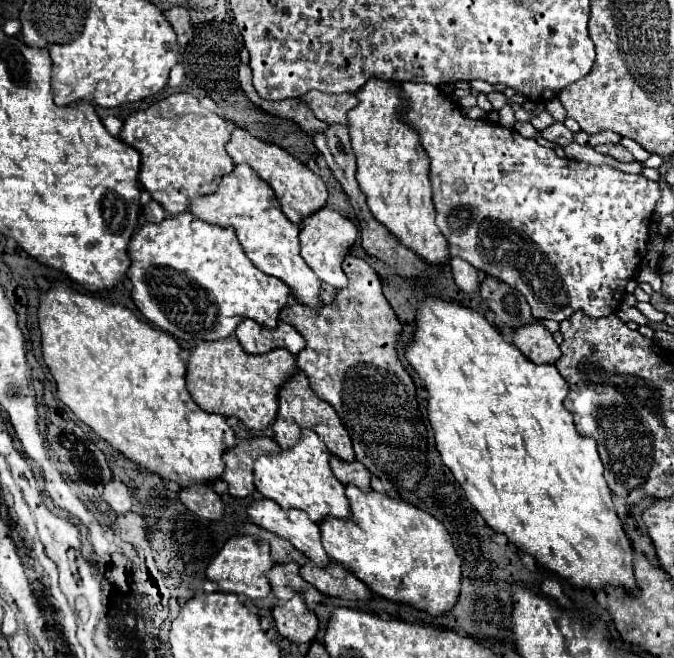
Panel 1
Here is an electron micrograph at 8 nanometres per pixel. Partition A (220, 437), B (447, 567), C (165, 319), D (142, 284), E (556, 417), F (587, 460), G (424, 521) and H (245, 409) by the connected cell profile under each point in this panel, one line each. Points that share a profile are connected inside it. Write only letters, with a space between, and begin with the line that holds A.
A
B G
C D
E F
H

